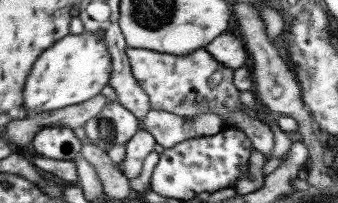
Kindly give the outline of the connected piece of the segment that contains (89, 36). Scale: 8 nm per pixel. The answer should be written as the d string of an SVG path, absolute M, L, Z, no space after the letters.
M86 32L70 34L52 46L48 52L40 56L28 84L24 88L24 108L28 108L28 116L64 110L66 106L80 106L84 102L92 102L100 92L110 86L114 74L114 58L108 46L106 34Z

